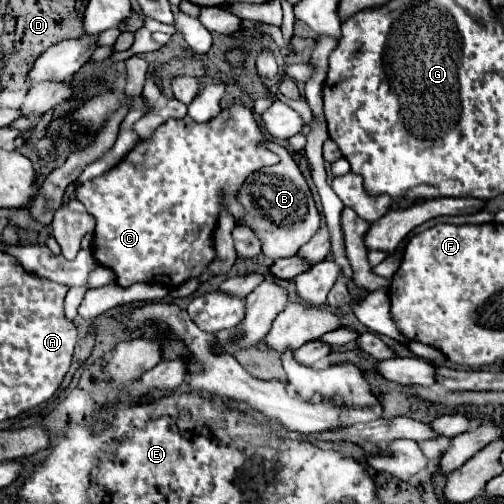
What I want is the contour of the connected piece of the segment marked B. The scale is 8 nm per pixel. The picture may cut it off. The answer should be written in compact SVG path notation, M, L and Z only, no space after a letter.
M270 142L268 148L280 156L280 164L262 168L246 178L238 200L246 208L246 224L262 240L262 254L278 260L294 256L298 248L302 248L302 244L306 244L318 232L320 212L292 154L276 142Z

